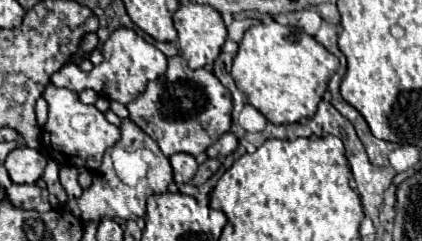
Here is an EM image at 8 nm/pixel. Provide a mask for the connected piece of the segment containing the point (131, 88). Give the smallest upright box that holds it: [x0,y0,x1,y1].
[50,30,166,104]

